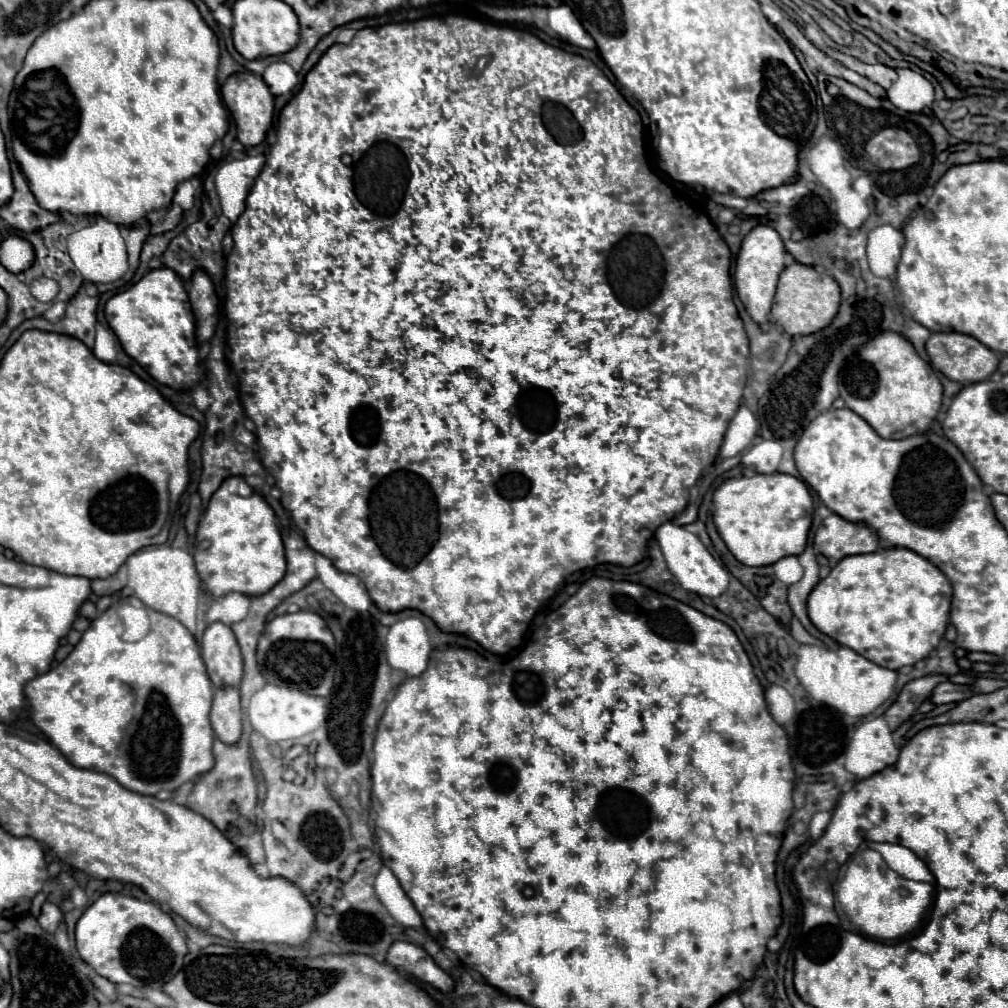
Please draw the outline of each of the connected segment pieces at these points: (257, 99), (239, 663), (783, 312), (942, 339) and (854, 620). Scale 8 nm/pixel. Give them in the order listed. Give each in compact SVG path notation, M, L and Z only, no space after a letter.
M235 72L231 74L225 84L221 86L221 96L237 124L237 138L243 146L257 146L265 140L267 128L273 120L273 94L267 90L267 84L261 76L249 72Z
M213 622L205 628L201 640L203 662L215 688L239 686L243 674L243 658L235 634L223 622Z
M793 262L785 266L779 276L779 286L775 294L775 304L771 308L773 322L785 330L789 336L813 334L831 324L839 310L839 284L825 272L819 272L813 266L805 266L801 262Z
M933 332L927 340L927 354L931 358L933 368L943 372L947 378L955 382L981 382L987 380L999 364L999 356L981 344L977 338L961 332Z
M885 548L871 554L853 554L841 558L835 568L831 568L827 578L819 580L819 586L811 590L807 610L811 622L823 634L831 636L843 646L849 646L879 666L899 670L901 666L913 666L937 648L947 628L951 596L953 588L949 580L927 558L909 548Z

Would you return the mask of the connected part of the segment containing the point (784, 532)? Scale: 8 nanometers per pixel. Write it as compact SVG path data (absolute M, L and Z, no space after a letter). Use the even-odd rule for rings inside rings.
M753 474L753 476L739 476L727 478L713 494L713 522L717 526L719 536L727 544L729 552L743 562L745 566L769 566L775 564L779 558L801 554L807 544L807 534L813 520L813 498L809 488L803 480L791 474Z

